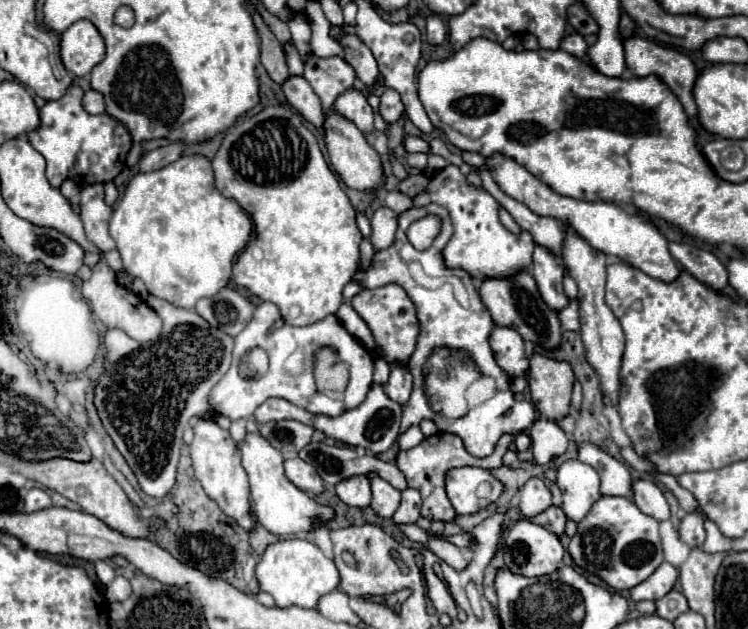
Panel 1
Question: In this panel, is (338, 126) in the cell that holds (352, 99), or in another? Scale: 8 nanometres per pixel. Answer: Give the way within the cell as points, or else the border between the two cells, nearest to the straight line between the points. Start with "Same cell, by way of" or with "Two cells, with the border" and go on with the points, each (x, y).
Two cells, with the border (334, 109), (340, 115), (346, 117), (347, 120), (352, 121), (364, 133)

